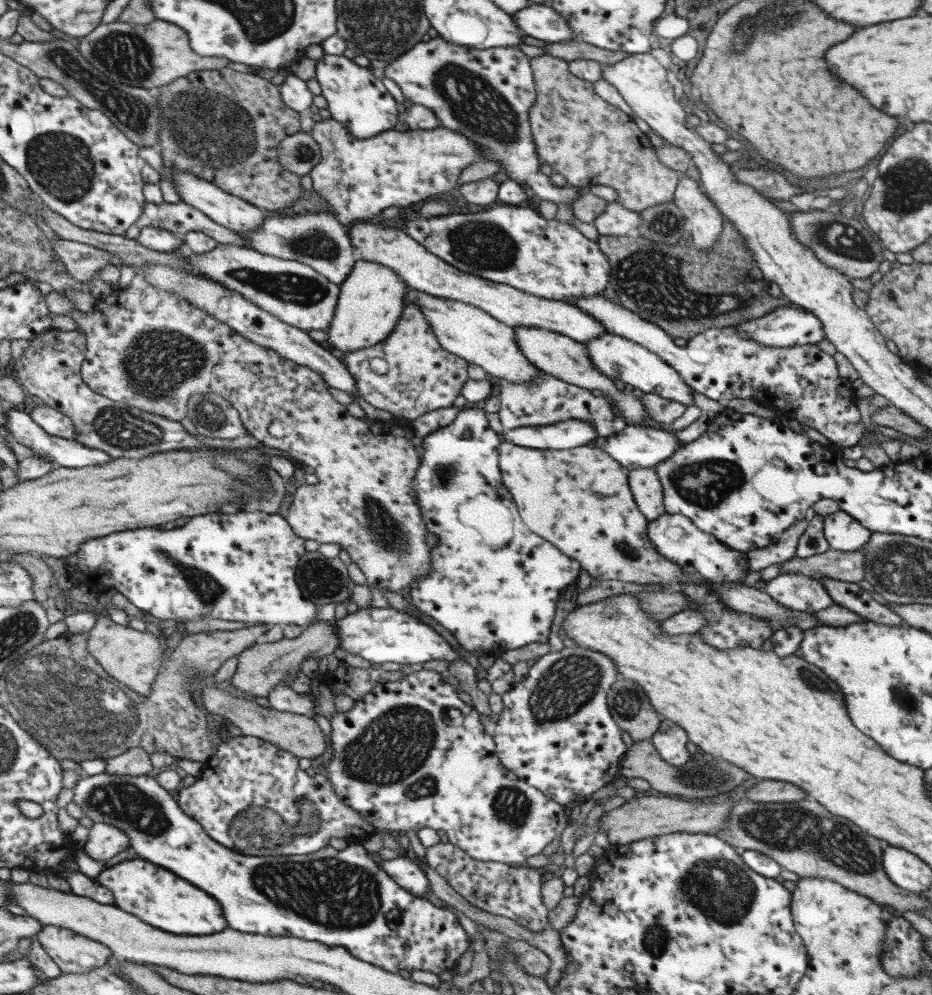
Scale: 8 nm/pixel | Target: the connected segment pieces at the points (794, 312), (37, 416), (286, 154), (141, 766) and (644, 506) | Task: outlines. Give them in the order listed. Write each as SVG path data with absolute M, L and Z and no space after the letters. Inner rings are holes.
M792 304L781 306L764 317L748 319L737 328L743 336L764 346L812 345L825 338L820 319Z
M37 401L36 407L30 413L32 420L39 424L48 434L72 440L77 436L74 423L59 410L50 408L45 402Z
M302 130L283 138L278 149L280 166L300 177L308 175L321 160L319 144Z
M134 747L118 756L107 759L108 765L104 773L115 775L154 775L156 769L152 764L150 753L143 748Z
M654 466L630 470L628 482L638 509L649 522L665 513L664 490Z

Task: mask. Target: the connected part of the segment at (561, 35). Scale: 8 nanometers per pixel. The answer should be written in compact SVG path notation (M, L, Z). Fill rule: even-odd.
M533 3L512 15L525 36L544 43L560 43L574 40L574 33L567 20L554 8L542 3Z

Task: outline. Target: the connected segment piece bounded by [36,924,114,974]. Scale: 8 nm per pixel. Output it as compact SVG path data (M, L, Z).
M43 925L43 930L36 934L36 938L42 943L50 958L58 964L63 973L86 974L89 970L106 967L113 952L105 944L90 940L89 938L77 935L75 932L64 928Z

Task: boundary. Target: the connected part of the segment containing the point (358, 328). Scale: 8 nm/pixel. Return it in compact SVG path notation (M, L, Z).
M358 258L340 285L334 316L325 330L328 334L325 345L344 353L374 346L388 338L407 305L407 288L407 284L391 268Z

